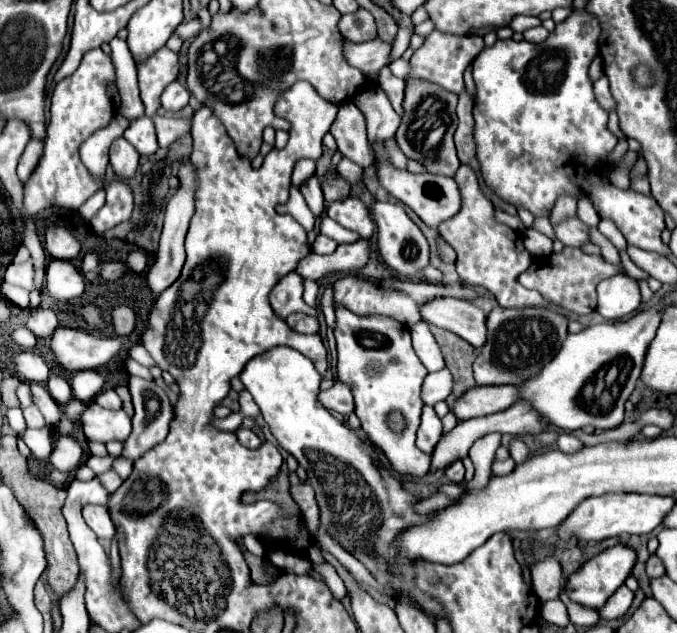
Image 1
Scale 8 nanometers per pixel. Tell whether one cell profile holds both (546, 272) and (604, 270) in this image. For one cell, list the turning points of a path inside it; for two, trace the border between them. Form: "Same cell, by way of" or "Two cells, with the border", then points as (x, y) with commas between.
Same cell, by way of (575, 275)

